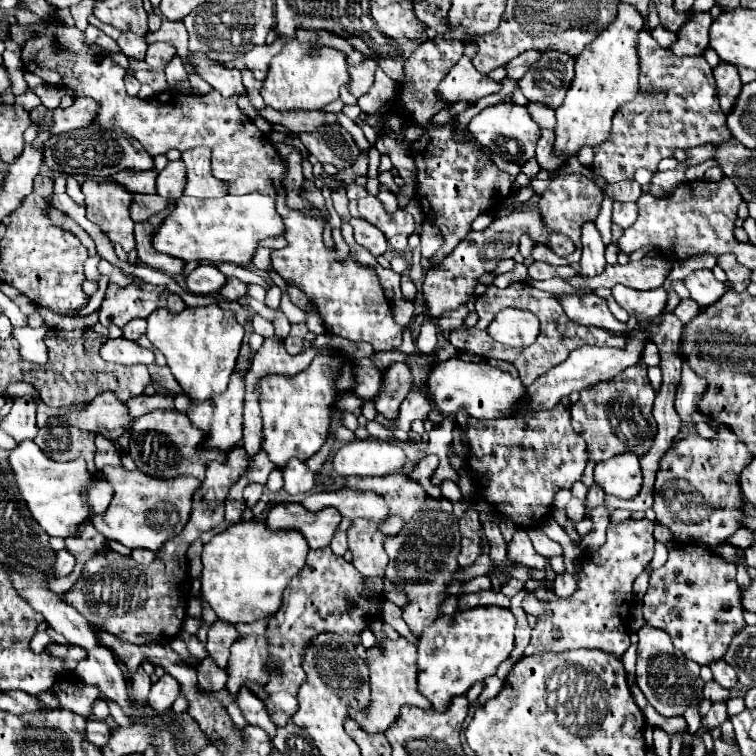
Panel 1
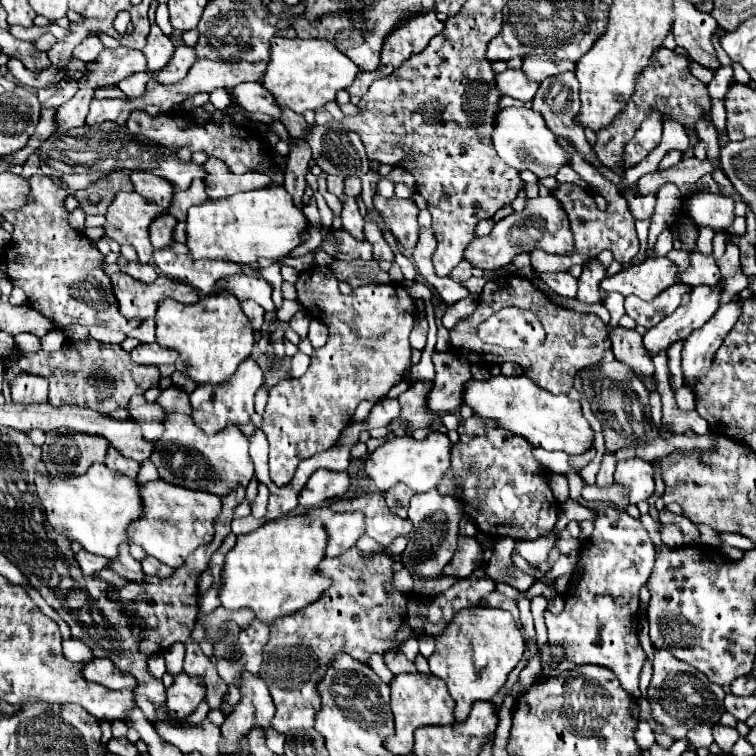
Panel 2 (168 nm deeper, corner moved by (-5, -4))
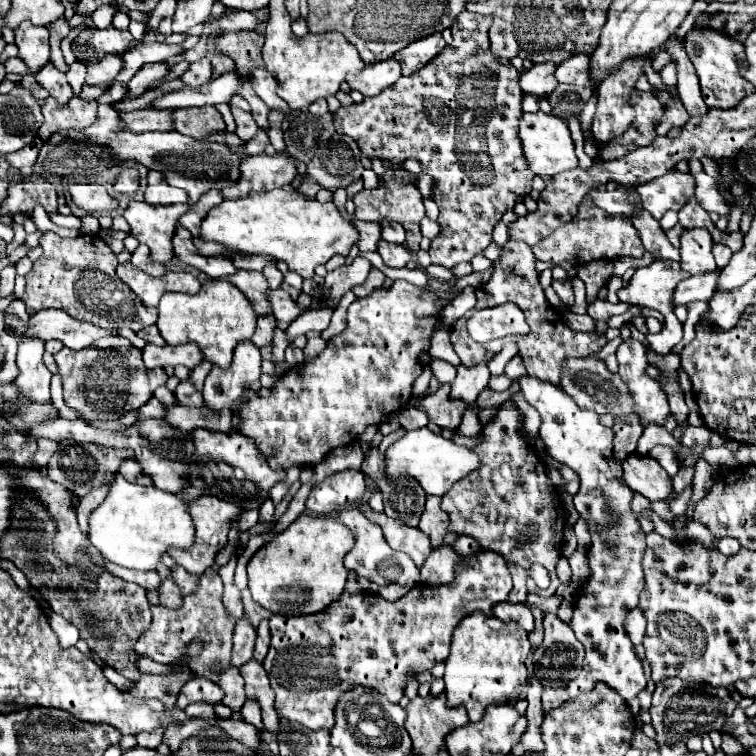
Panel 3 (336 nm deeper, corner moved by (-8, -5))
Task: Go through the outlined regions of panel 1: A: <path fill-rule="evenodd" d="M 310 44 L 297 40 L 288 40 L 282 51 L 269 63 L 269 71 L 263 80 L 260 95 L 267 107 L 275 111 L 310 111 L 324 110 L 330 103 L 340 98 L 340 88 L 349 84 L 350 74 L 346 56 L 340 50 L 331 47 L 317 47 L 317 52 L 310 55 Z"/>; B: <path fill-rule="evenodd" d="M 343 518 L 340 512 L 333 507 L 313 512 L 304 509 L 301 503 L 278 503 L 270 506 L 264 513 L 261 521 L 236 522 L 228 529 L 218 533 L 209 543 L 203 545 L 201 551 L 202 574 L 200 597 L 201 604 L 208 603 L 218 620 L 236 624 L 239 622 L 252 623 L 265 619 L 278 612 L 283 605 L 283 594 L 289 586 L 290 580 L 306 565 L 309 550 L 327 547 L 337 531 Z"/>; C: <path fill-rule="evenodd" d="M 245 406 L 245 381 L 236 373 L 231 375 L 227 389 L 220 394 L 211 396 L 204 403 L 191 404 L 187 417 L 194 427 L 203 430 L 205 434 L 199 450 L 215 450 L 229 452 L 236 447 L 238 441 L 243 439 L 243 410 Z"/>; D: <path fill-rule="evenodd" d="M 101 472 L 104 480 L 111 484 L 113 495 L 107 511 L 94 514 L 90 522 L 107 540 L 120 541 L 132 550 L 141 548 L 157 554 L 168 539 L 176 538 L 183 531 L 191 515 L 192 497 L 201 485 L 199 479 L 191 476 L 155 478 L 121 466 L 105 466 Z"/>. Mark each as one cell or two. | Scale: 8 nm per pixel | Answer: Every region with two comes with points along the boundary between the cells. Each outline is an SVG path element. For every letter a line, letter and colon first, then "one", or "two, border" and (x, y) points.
A: one
B: two, border (262, 519), (262, 522), (274, 531), (280, 529), (296, 530), (307, 542), (309, 549)
C: one
D: one

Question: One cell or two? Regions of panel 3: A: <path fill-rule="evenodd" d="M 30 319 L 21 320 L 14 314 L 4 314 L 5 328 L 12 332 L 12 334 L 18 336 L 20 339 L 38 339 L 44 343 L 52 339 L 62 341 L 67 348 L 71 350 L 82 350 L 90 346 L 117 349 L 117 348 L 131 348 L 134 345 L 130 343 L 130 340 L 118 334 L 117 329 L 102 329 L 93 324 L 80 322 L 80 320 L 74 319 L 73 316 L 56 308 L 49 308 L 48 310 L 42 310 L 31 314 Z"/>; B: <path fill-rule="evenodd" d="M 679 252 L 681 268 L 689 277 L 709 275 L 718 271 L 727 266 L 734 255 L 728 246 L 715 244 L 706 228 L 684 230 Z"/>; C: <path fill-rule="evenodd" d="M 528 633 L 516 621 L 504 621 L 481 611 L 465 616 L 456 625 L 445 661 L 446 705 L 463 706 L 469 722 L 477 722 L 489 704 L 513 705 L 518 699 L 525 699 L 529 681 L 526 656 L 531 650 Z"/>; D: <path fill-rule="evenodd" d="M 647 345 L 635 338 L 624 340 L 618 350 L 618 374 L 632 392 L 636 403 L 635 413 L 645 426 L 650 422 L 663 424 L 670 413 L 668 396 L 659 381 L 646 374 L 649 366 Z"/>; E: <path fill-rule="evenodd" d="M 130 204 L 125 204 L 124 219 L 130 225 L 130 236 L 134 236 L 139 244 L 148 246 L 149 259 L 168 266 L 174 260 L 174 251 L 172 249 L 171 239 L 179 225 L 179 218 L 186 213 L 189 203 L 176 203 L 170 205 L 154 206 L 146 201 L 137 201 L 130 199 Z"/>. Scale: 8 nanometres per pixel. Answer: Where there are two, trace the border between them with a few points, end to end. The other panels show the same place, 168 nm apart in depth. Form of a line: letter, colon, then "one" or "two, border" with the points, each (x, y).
A: two, border (118, 335), (113, 334), (99, 337), (91, 345)
B: two, border (714, 242), (711, 252), (718, 269)
C: one
D: one
E: one

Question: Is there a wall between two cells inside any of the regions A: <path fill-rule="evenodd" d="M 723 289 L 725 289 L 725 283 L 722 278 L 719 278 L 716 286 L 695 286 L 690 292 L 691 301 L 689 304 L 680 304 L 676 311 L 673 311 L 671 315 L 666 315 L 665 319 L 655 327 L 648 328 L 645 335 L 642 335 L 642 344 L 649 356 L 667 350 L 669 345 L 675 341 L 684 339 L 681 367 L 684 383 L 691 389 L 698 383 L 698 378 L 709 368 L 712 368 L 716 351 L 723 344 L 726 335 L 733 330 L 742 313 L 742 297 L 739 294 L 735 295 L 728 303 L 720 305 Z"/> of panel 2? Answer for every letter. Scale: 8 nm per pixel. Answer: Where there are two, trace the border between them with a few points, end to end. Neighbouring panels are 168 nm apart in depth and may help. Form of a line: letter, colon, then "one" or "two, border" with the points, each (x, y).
A: two, border (720, 305), (702, 326), (696, 328), (684, 340)

